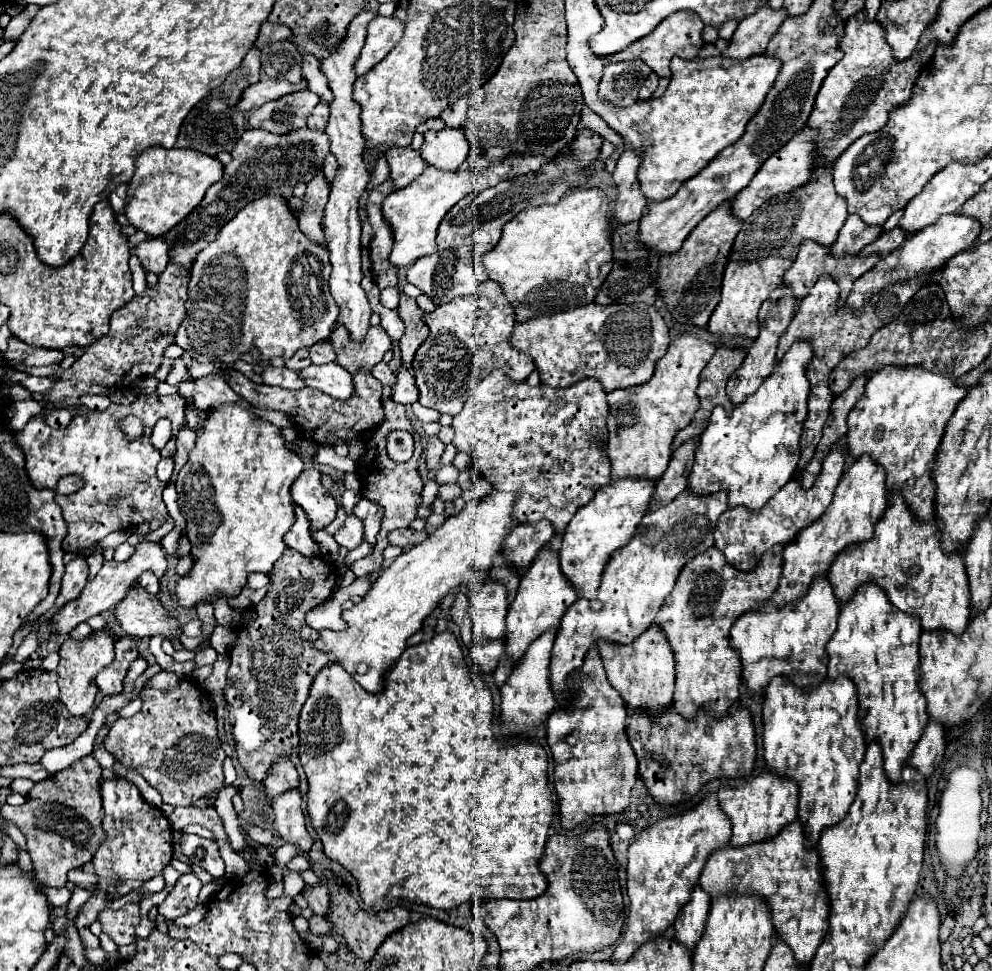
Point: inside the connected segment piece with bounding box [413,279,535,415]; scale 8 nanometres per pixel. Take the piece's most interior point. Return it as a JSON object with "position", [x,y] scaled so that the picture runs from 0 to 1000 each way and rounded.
{"position":[472,347]}

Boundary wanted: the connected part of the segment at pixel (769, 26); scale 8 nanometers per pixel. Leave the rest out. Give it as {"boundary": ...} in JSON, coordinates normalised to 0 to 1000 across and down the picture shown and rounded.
{"boundary":[[[767,5],[759,15],[745,22],[745,28],[739,34],[729,57],[753,61],[755,57],[771,55],[775,40],[783,34],[791,18],[791,9],[777,9],[775,5]]]}

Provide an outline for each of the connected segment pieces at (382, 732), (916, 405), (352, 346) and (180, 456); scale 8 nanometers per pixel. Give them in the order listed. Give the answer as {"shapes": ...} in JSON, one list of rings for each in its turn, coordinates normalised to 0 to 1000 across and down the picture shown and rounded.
{"shapes":[[[[455,650],[439,654],[430,662],[410,666],[398,685],[386,695],[386,712],[368,712],[344,683],[328,685],[311,712],[311,720],[301,736],[301,782],[311,802],[309,831],[314,848],[326,866],[330,883],[342,887],[362,907],[362,918],[368,932],[386,932],[398,924],[436,932],[441,936],[457,936],[477,922],[489,922],[491,926],[537,926],[551,916],[549,899],[543,895],[543,887],[549,876],[553,852],[557,843],[557,823],[551,811],[551,775],[545,765],[525,759],[499,759],[491,755],[491,745],[497,743],[497,718],[493,708],[475,693],[475,685],[469,681],[465,664]]],[[[894,376],[888,382],[880,384],[872,396],[870,409],[864,413],[864,417],[858,421],[854,436],[856,444],[852,450],[854,462],[860,471],[866,471],[870,467],[876,467],[886,479],[894,485],[894,504],[896,506],[910,506],[912,516],[920,524],[926,535],[936,537],[943,530],[943,473],[949,458],[949,452],[953,448],[955,434],[959,432],[965,415],[975,407],[975,399],[965,394],[965,388],[959,382],[939,382],[930,376]]],[[[340,337],[334,345],[334,355],[340,364],[340,374],[348,378],[354,386],[362,384],[364,380],[374,382],[388,366],[388,361],[394,359],[394,349],[388,343],[388,339],[372,337],[366,351],[356,351],[350,337]]],[[[189,436],[180,442],[180,446],[178,446],[178,467],[176,467],[176,485],[174,485],[174,493],[176,493],[176,489],[180,487],[180,483],[189,477],[189,469],[191,469],[191,464],[195,462],[195,458],[197,458],[197,452],[199,452],[199,444],[197,442],[193,442]]]]}

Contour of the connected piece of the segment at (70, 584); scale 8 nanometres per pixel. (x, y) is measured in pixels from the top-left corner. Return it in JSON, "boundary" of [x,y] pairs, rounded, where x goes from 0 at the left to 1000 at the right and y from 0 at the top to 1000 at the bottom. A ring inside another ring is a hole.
{"boundary":[[[78,570],[74,574],[74,578],[70,582],[66,582],[66,592],[61,598],[61,611],[57,615],[55,625],[61,625],[61,623],[70,621],[72,617],[76,617],[84,609],[84,605],[88,600],[88,592],[90,592],[88,572]]]}

